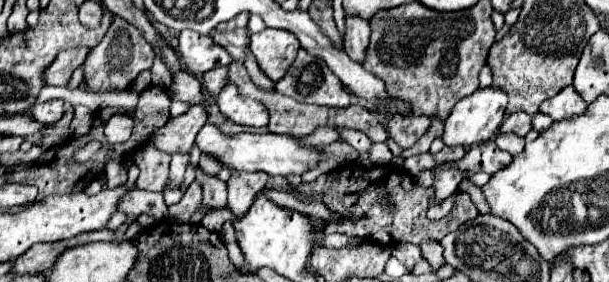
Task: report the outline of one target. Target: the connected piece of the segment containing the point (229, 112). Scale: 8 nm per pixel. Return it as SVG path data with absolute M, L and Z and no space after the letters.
M227 84L217 96L217 106L223 116L241 126L267 126L269 114L257 100L239 96L235 84Z

